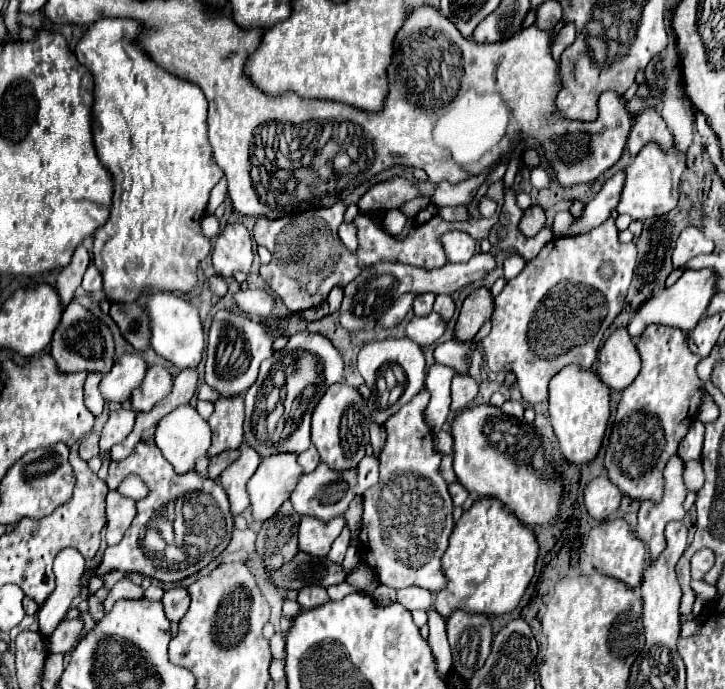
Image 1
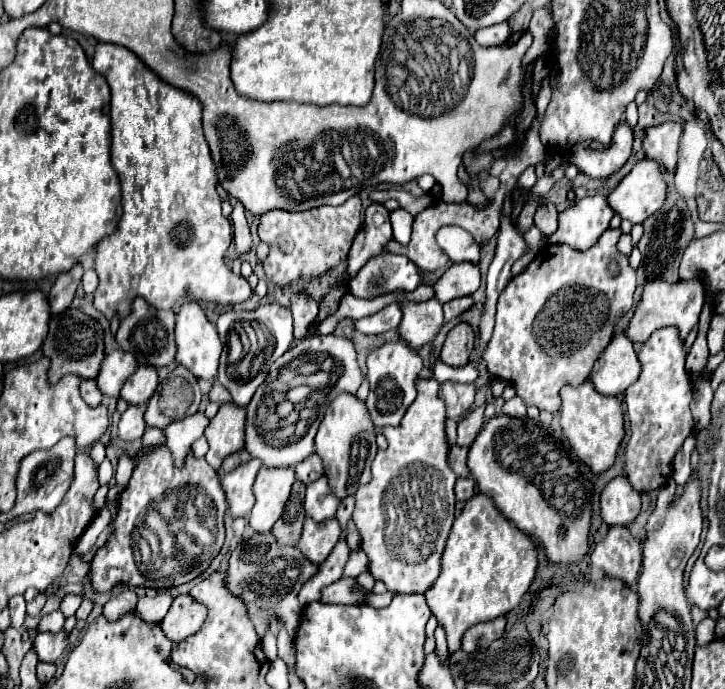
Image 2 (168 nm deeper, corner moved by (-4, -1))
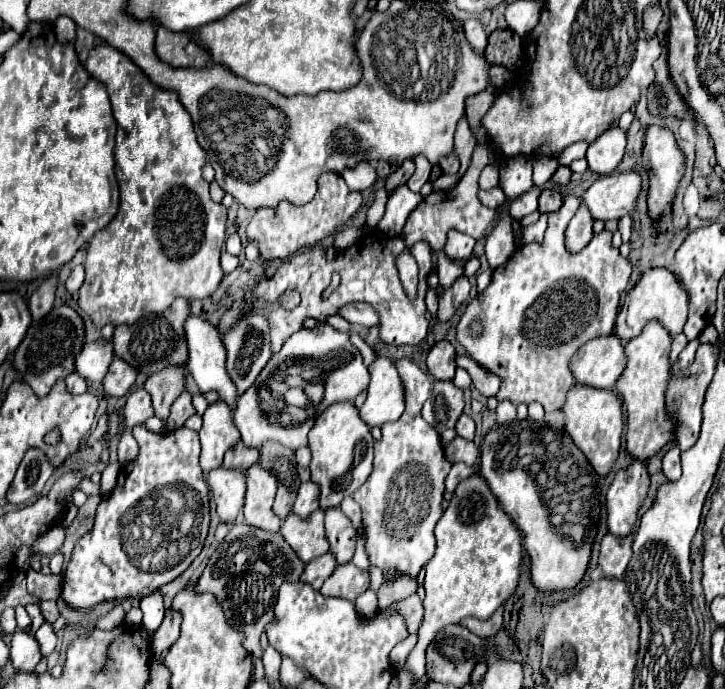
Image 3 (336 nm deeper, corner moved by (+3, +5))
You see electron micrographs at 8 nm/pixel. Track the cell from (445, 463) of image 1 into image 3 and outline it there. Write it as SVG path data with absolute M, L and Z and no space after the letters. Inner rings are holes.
M454 437L450 443L444 445L444 453L446 453L446 459L450 463L466 463L466 465L474 465L478 461L478 447L472 443L472 441L466 441L462 437Z

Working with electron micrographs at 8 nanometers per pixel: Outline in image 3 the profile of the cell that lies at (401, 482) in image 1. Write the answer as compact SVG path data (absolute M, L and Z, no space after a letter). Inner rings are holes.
M408 357L398 359L396 369L404 383L406 409L396 423L382 425L382 437L374 441L374 469L366 483L352 493L352 499L362 507L362 529L370 563L380 567L384 575L394 571L396 575L418 577L436 549L434 527L444 513L444 479L452 463L444 457L438 431L420 415L424 401L430 397L432 377Z

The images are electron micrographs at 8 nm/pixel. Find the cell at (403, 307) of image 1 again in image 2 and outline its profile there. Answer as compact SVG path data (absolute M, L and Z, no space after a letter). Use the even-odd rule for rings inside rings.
M391 303L391 305L383 307L381 311L355 321L355 329L365 335L379 335L379 333L387 333L391 329L397 329L399 321L401 321L401 309L397 303Z

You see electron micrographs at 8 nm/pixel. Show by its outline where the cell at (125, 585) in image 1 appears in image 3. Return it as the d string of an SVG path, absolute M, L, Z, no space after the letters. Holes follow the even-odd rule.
M116 603L110 613L106 613L104 617L98 619L96 627L98 627L98 629L106 629L106 631L108 631L108 629L114 629L114 627L118 627L120 623L124 623L124 615L126 615L126 613L124 613L122 605Z

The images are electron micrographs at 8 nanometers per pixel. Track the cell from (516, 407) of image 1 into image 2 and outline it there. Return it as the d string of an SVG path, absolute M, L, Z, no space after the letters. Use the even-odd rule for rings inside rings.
M513 397L513 399L505 401L503 413L509 415L509 417L521 417L521 419L523 419L523 417L527 415L527 413L525 413L525 403L523 403L523 399L521 399L521 397Z

